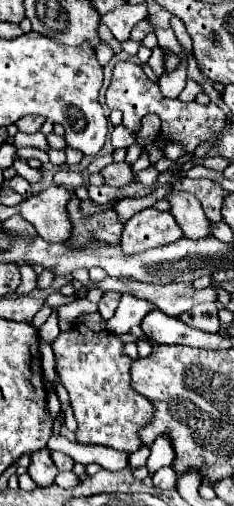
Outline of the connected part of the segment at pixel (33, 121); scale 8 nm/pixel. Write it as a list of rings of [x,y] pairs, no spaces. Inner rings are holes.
[[[24,115],[16,121],[16,127],[22,131],[22,133],[38,133],[40,127],[42,127],[44,119],[42,115]]]

